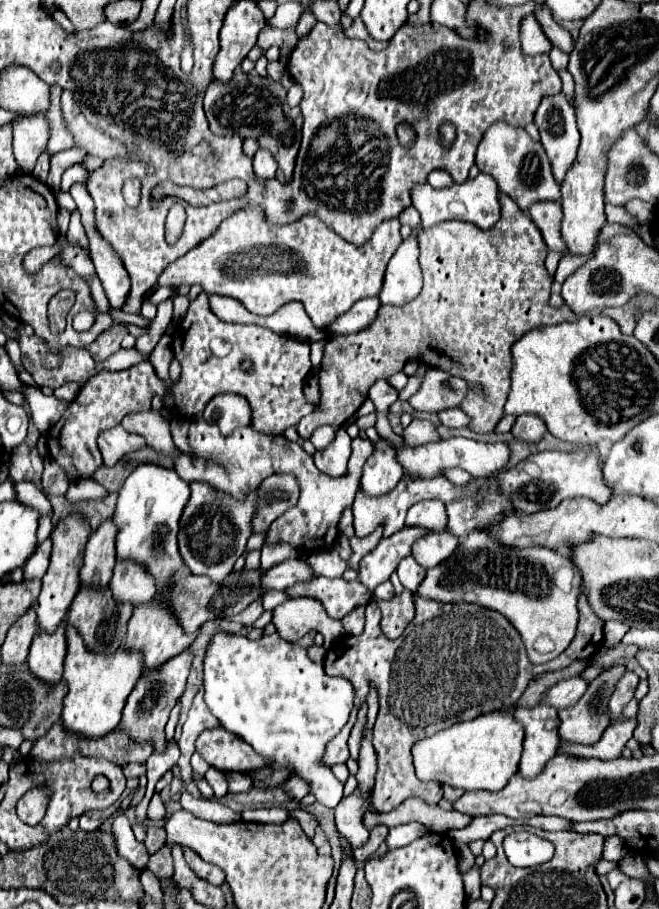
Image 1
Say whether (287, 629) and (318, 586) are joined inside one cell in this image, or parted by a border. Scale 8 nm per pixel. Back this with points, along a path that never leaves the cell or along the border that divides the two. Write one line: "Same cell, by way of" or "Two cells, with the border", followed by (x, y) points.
Two cells, with the border (288, 597), (309, 596), (317, 598), (320, 600), (321, 605), (324, 605), (328, 616), (341, 620)

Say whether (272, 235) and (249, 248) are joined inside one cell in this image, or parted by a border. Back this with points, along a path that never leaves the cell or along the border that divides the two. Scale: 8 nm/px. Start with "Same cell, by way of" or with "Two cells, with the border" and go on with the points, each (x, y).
Same cell, by way of (258, 240)

